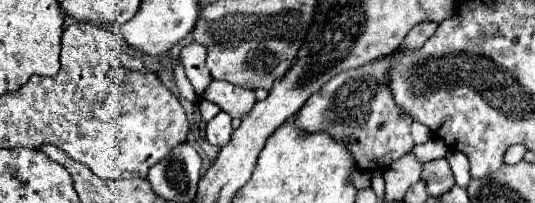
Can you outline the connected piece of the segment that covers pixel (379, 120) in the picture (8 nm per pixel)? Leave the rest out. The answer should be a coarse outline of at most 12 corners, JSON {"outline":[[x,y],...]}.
{"outline":[[423,22],[395,52],[333,76],[297,112],[357,168],[385,170],[415,146],[389,68],[433,36]]}

